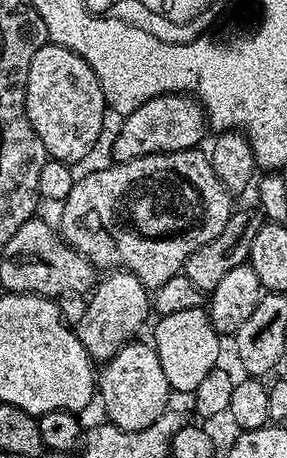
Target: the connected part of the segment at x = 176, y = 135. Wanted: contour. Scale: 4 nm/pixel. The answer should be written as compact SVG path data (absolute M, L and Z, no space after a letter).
M188 94L150 98L150 102L142 102L142 106L138 106L138 110L134 110L121 124L124 125L117 130L112 140L111 159L117 164L159 152L177 152L197 147L206 133L204 108L199 100Z

